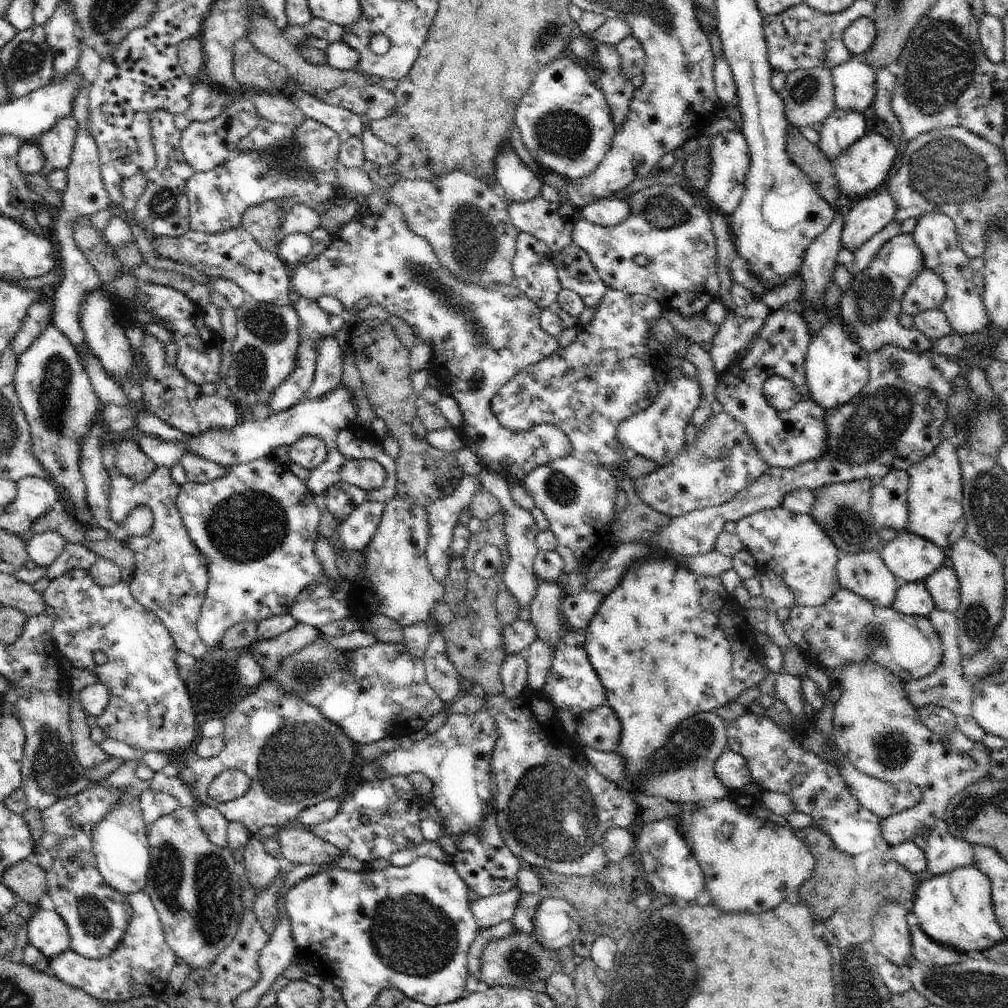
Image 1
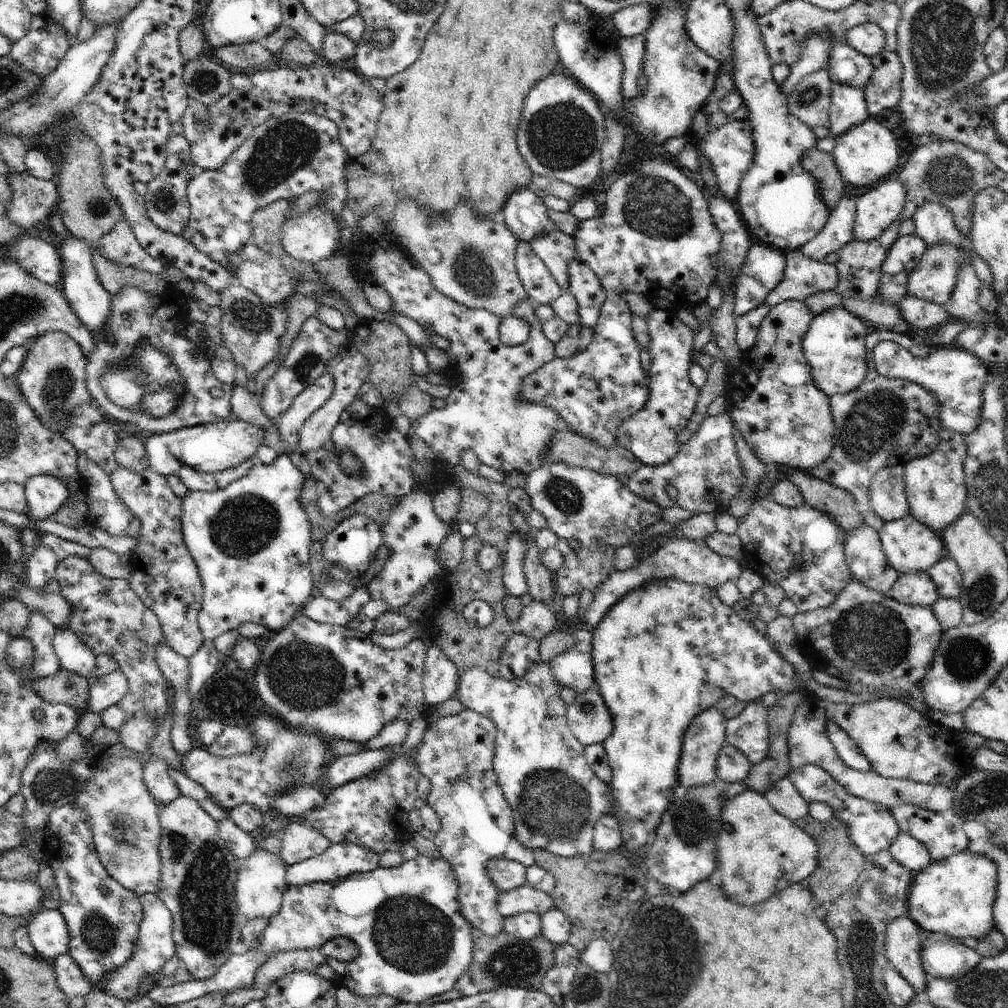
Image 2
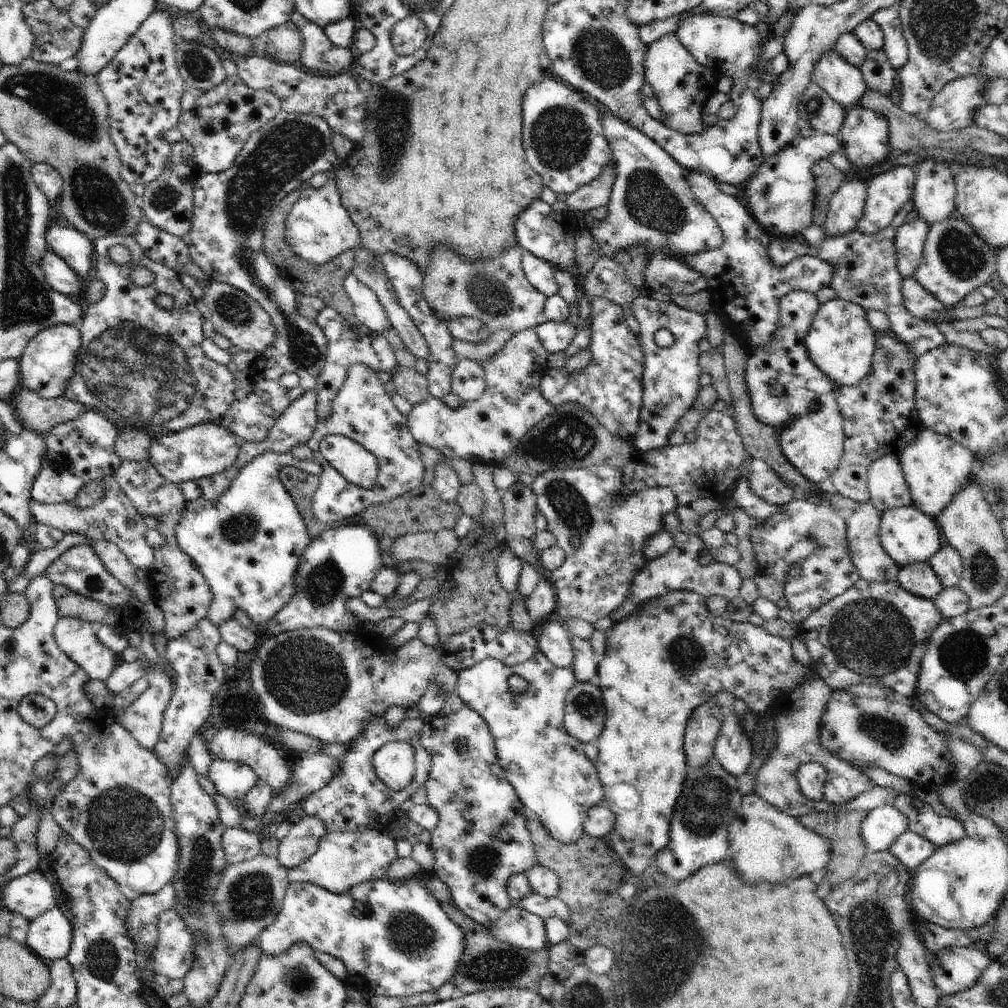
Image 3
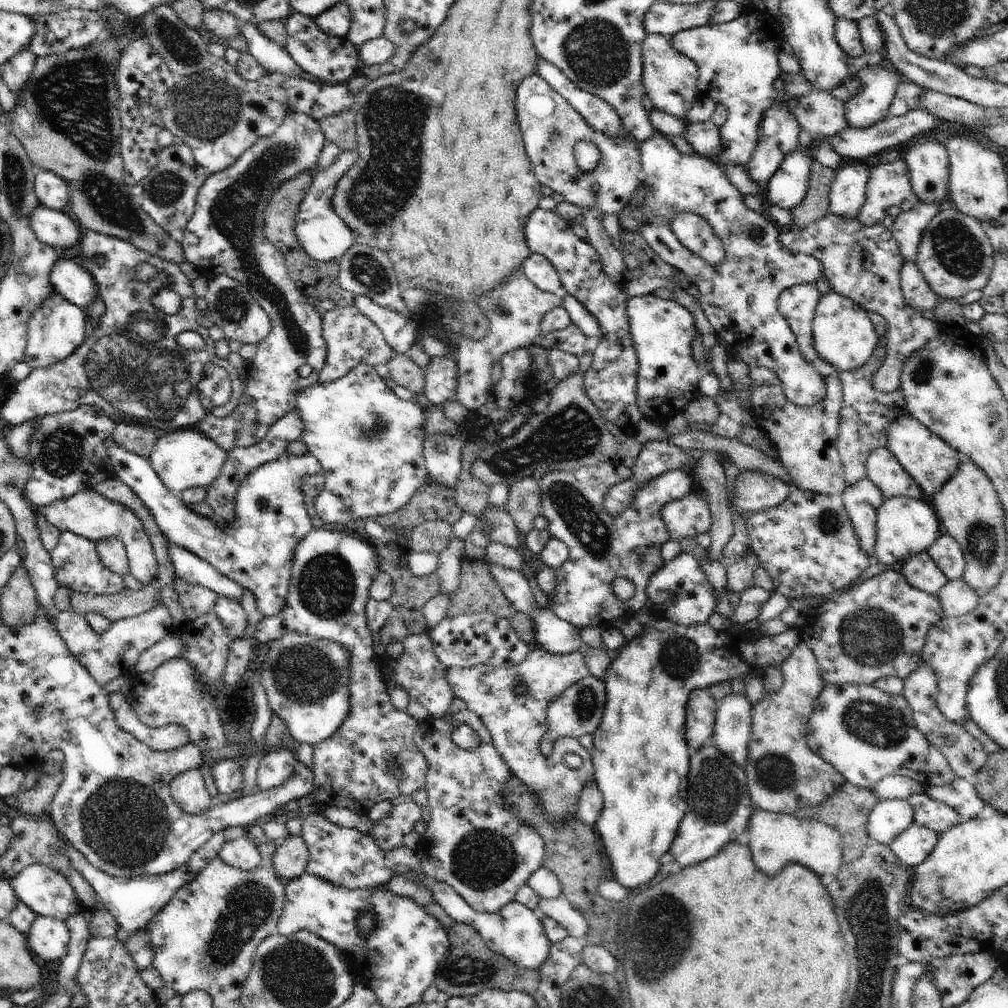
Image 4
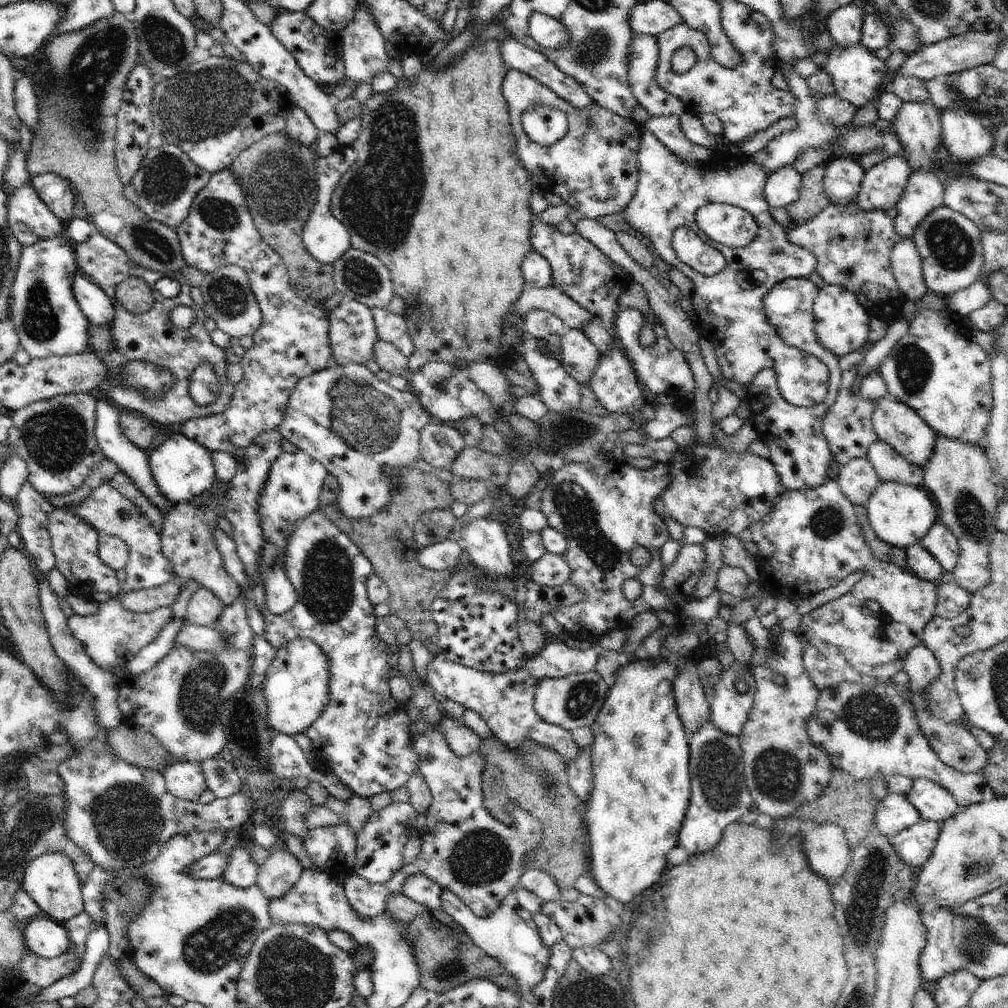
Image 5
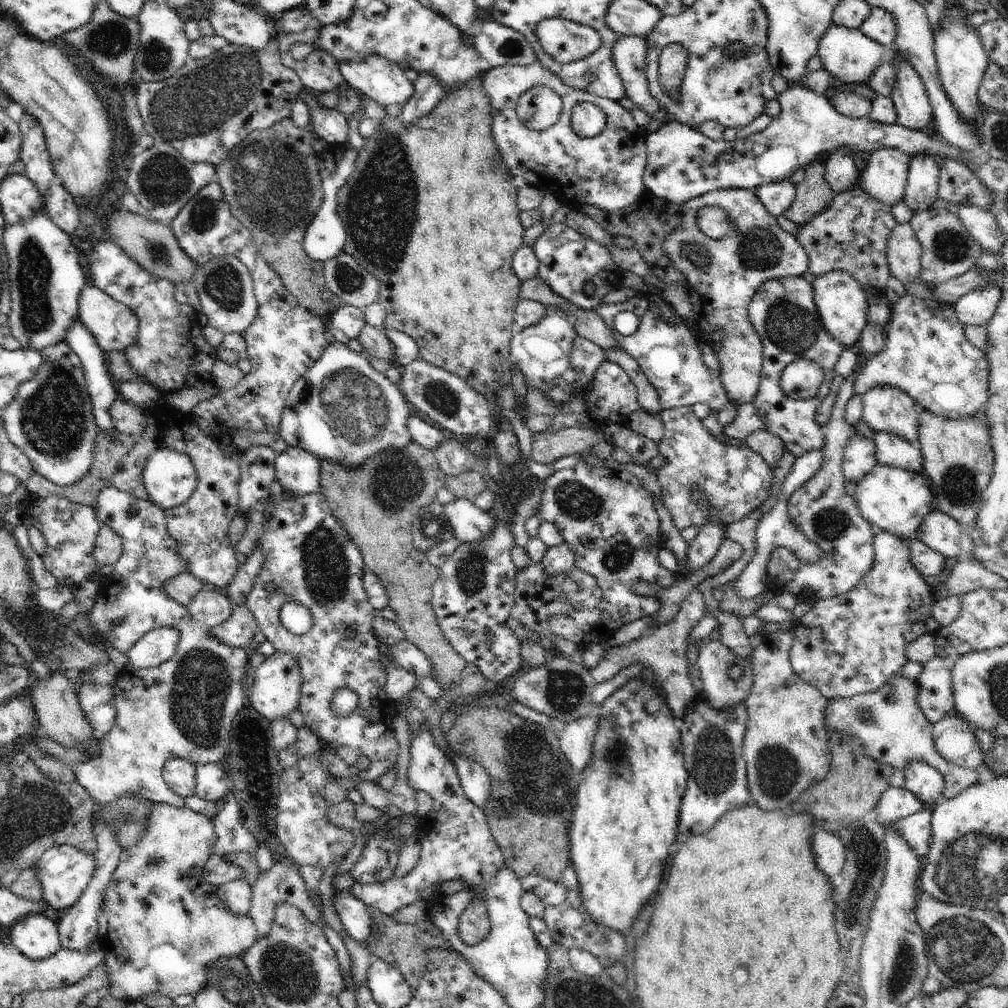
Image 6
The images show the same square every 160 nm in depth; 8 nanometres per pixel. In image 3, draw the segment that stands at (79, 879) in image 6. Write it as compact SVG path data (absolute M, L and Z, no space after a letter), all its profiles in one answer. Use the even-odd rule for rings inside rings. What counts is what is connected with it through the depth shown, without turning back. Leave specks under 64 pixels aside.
M35 870L25 875L18 875L16 878L13 878L1 890L1 898L6 909L13 913L21 914L29 921L38 918L38 916L56 906L54 888L40 870Z

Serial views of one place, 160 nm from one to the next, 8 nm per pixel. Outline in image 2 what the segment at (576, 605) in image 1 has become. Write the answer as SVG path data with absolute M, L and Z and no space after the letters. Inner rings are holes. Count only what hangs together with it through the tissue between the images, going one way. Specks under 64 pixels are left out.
M673 538L640 564L625 571L614 571L607 578L607 581L598 585L593 592L593 600L584 613L584 624L594 626L597 622L600 622L604 614L614 606L615 602L618 602L619 598L624 596L624 593L639 588L640 585L649 580L671 578L691 585L709 586L711 589L717 590L718 586L726 584L728 580L738 580L742 571L740 562L714 552L705 541Z

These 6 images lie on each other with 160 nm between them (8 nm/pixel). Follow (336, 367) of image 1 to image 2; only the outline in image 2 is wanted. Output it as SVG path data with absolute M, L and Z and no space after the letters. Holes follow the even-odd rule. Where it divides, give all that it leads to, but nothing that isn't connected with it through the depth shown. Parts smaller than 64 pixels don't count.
M326 370L310 386L307 386L290 405L290 408L280 416L276 428L281 440L291 452L296 452L299 443L299 430L319 408L331 399L335 389L334 375Z

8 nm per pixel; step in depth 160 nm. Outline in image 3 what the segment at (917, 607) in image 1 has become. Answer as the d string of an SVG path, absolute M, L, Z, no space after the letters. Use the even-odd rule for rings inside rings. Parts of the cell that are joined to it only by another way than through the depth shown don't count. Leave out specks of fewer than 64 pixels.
M917 562L900 569L897 574L899 585L914 596L934 599L943 589L930 563Z

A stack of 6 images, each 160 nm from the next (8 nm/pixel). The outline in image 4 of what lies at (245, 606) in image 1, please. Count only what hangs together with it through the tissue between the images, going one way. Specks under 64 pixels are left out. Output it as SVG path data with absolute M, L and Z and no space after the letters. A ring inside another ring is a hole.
M112 437L106 440L105 447L109 450L109 463L115 476L132 488L150 509L168 541L193 552L202 560L209 562L220 574L237 582L243 589L250 590L254 595L257 609L265 617L275 616L284 608L289 593L291 568L297 544L313 529L300 488L304 475L313 475L323 470L320 461L313 454L307 453L302 456L284 454L253 470L237 488L232 525L220 525L217 517L199 515L189 509L181 500L180 495L170 492L164 486L150 463L140 455L119 447Z

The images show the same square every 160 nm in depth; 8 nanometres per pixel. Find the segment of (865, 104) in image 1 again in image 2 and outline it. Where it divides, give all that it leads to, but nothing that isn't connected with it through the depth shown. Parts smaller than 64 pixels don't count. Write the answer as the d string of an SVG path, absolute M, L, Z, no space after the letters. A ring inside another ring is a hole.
M846 40L830 50L827 69L833 83L864 90L874 72L871 58L854 50Z

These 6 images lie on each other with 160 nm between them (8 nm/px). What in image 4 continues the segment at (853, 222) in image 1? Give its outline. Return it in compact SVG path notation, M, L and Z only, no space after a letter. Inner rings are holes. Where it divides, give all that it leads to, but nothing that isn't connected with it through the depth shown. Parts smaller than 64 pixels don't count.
M903 158L892 163L880 163L870 169L865 203L856 217L864 226L880 224L886 217L889 218L886 210L900 206L906 199L913 199L912 192L910 171Z

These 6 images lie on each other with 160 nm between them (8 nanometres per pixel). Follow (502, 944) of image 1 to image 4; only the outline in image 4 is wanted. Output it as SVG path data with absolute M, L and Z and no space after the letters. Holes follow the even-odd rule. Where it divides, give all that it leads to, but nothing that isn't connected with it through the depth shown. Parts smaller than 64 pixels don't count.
M436 901L426 905L425 910L433 917L436 917L439 923L442 923L442 926L449 934L451 942L451 952L447 954L443 965L439 967L437 978L433 982L433 985L440 990L446 992L450 997L467 997L486 989L522 991L531 995L538 990L541 981L540 968L523 969L515 965L509 958L504 957L503 954L490 950L475 928L450 918ZM470 968L472 968L472 976L468 974Z

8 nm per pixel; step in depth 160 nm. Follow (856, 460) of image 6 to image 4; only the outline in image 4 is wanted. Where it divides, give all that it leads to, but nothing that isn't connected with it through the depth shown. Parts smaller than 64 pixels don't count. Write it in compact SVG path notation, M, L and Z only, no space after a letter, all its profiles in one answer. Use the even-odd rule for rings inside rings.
M866 476L841 494L843 503L858 537L859 548L869 556L870 563L876 560L877 512L883 503L880 489Z

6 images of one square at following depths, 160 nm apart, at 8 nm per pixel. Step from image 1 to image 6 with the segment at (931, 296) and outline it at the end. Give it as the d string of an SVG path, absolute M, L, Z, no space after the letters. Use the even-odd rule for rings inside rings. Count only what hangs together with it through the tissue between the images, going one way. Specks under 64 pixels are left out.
M926 210L913 214L909 220L923 253L919 280L932 288L962 276L976 266L983 254L982 247L958 222L958 216L950 210Z

